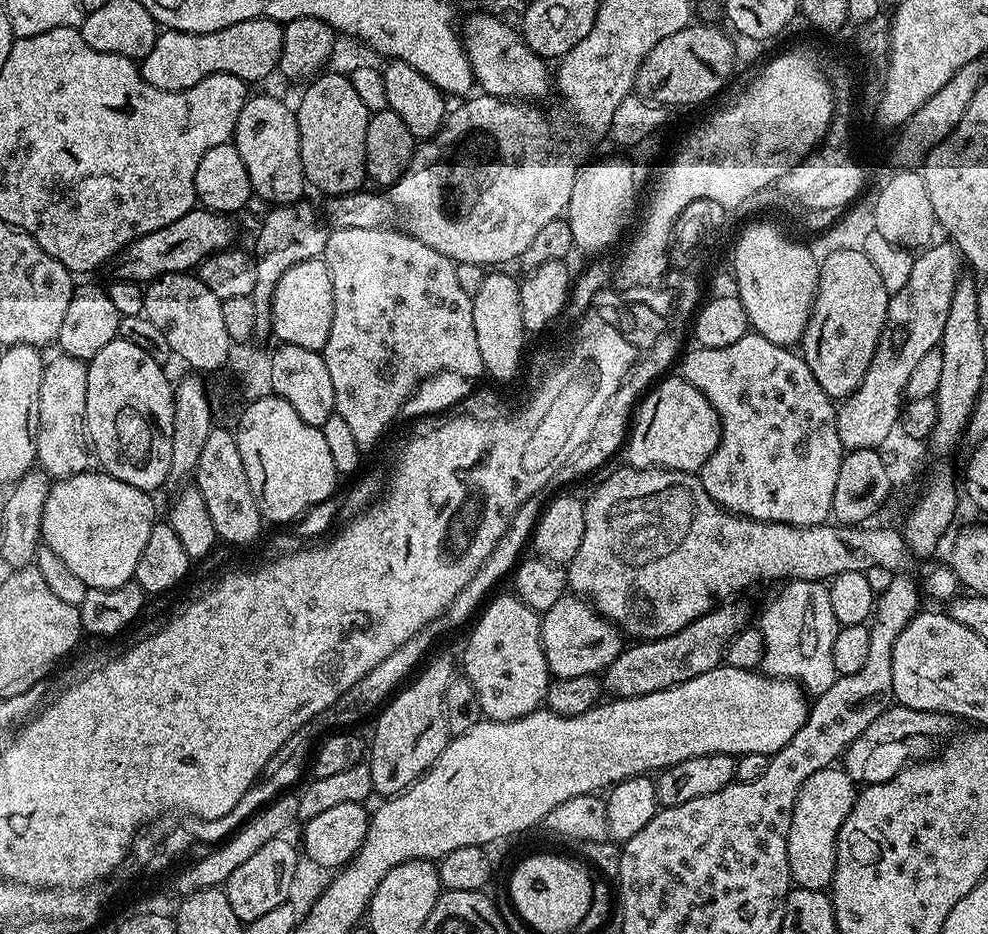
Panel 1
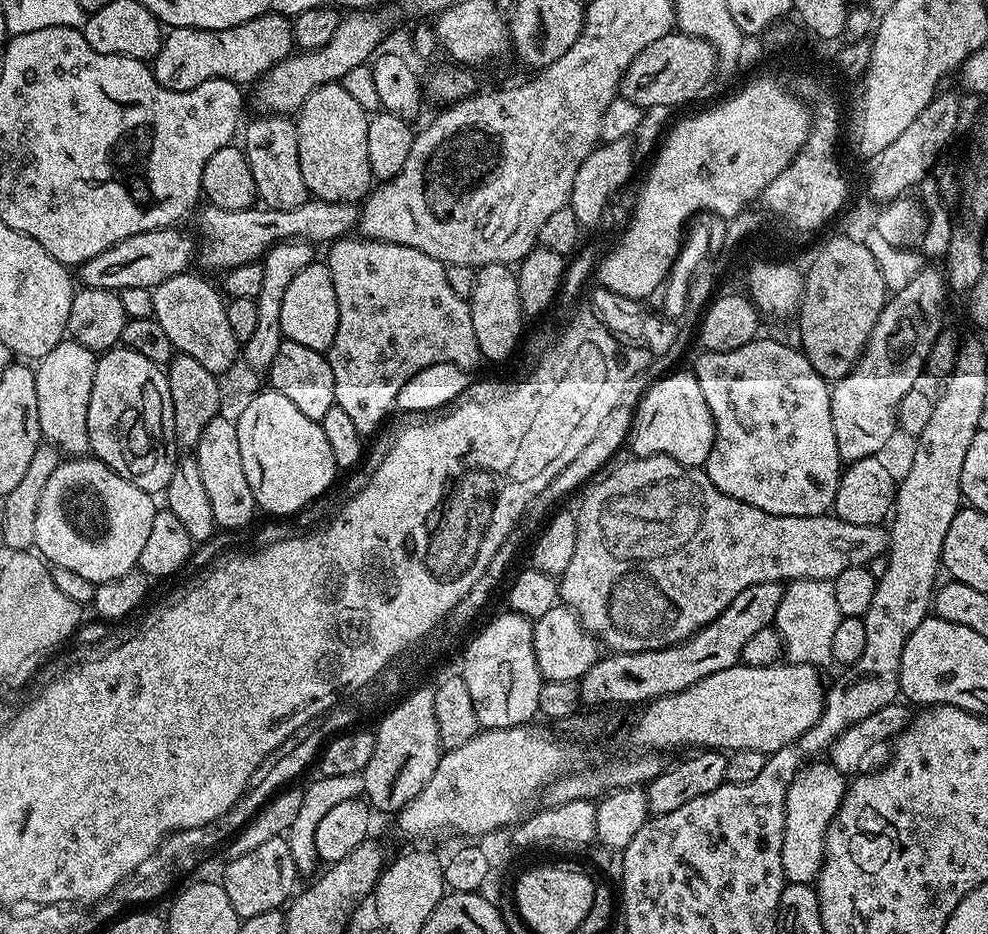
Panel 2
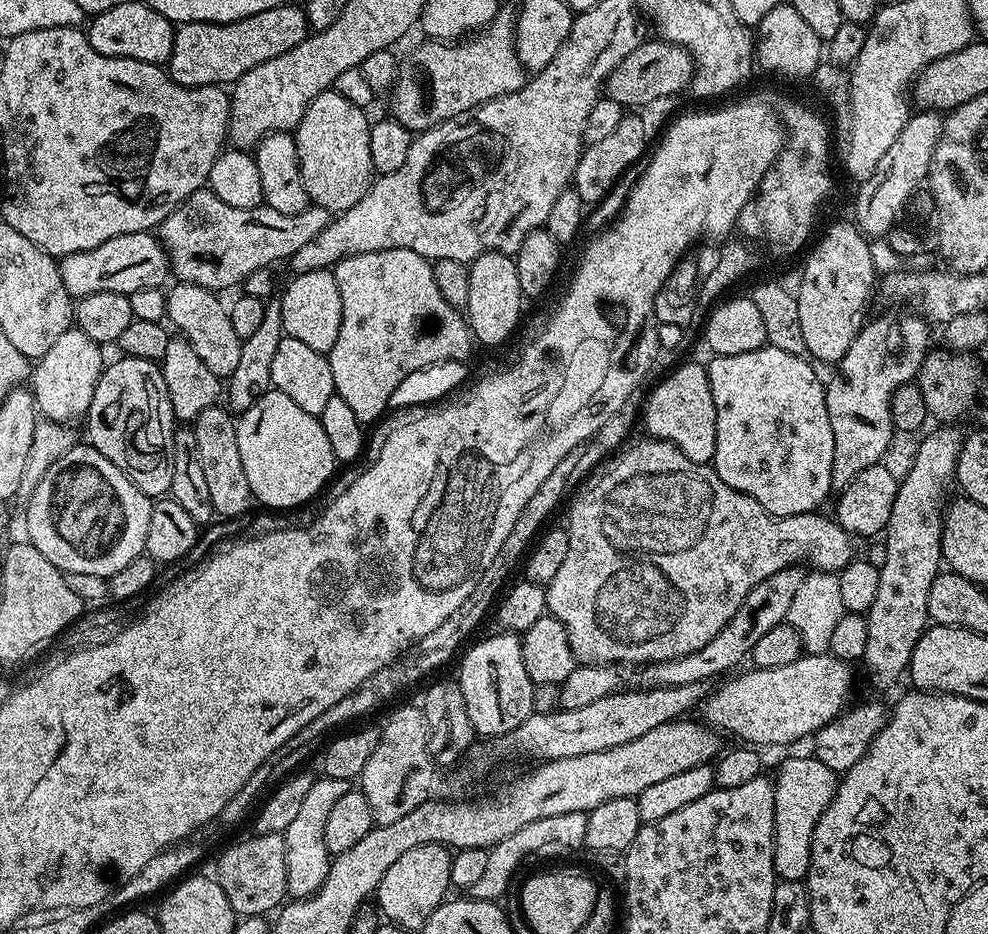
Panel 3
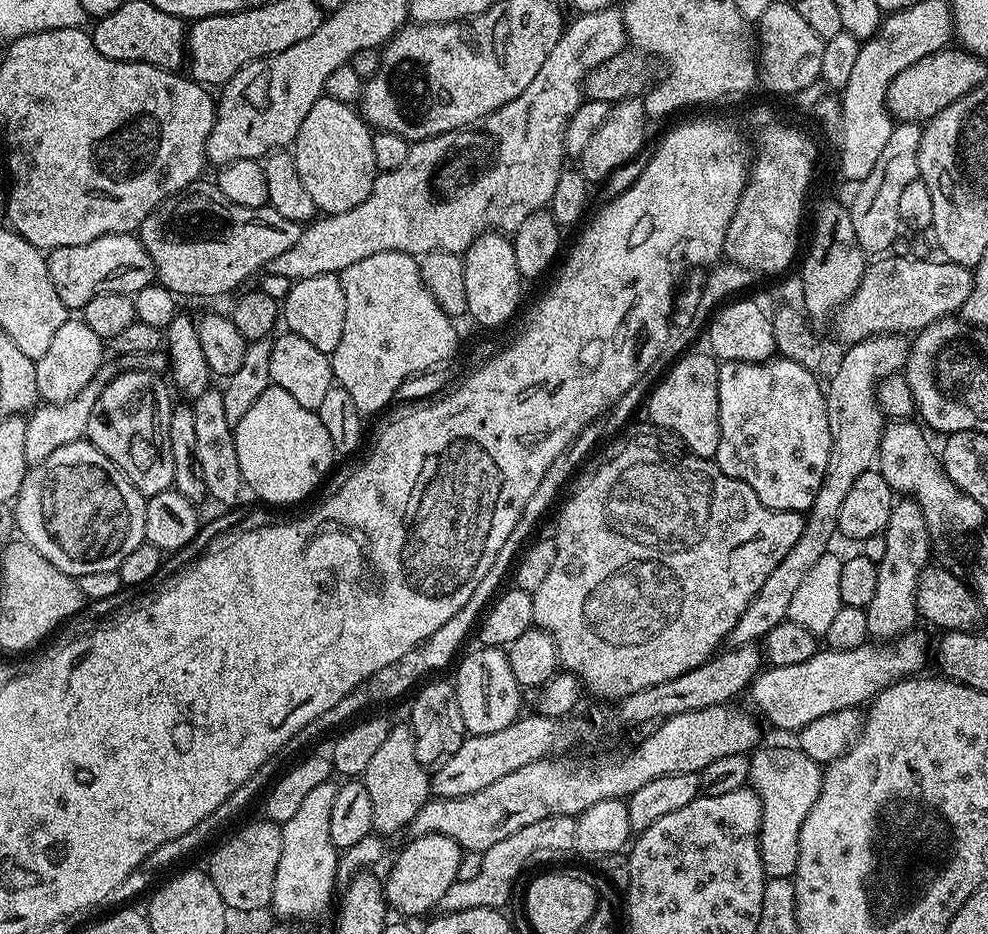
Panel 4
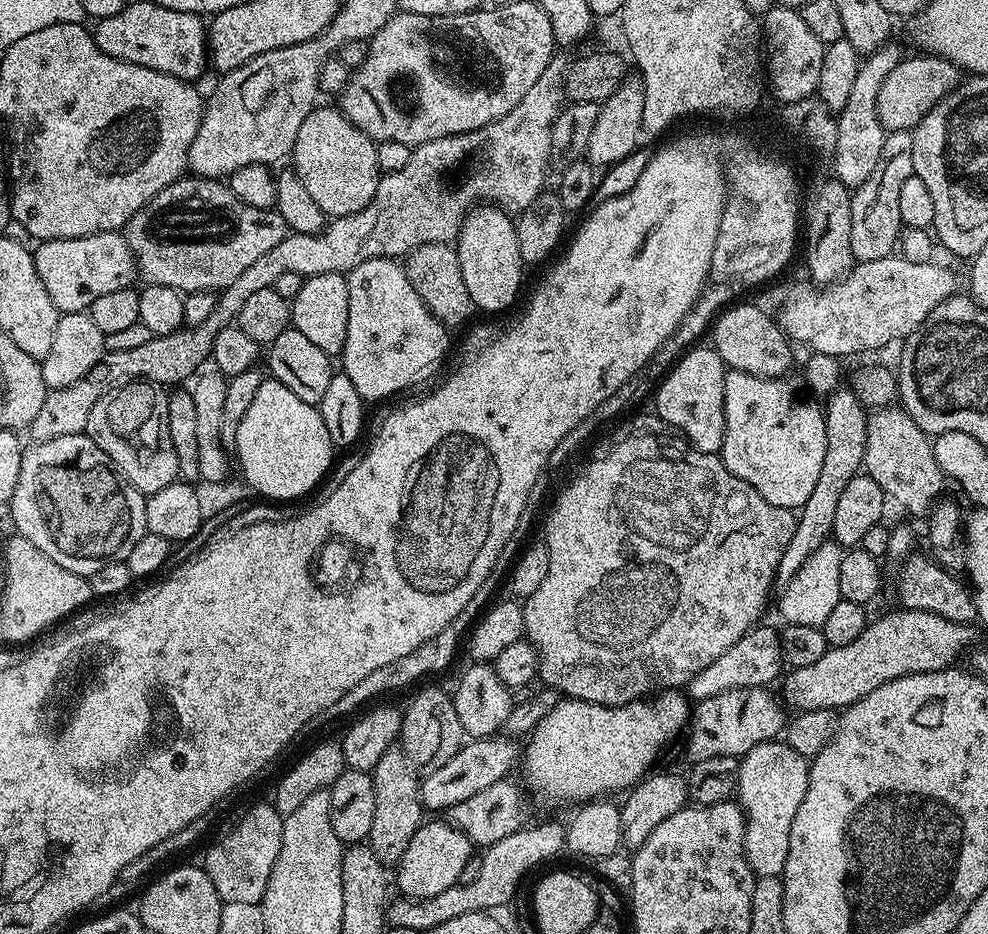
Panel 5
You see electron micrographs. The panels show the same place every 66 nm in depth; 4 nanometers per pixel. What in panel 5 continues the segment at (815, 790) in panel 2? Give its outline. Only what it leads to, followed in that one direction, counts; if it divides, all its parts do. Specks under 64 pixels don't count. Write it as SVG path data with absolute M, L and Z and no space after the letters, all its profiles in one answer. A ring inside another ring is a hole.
M779 739L754 746L740 760L734 796L744 809L744 853L757 877L783 873L786 854L790 854L790 826L794 826L794 814L798 814L798 806L806 798L809 763L809 757L798 754Z

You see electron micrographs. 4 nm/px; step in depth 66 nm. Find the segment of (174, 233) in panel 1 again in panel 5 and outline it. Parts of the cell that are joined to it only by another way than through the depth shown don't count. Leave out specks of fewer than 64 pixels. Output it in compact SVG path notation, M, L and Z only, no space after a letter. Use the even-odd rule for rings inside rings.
M119 231L99 232L82 238L62 238L37 243L34 248L38 278L50 294L56 309L66 312L87 312L102 294L133 287L138 280L136 259L127 240Z

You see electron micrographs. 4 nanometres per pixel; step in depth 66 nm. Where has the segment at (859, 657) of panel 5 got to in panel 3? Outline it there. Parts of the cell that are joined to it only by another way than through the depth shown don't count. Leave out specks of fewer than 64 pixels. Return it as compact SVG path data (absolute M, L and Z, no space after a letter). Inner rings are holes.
M805 654L786 666L774 666L774 670L753 667L752 672L744 672L737 680L728 680L716 693L714 691L703 701L703 723L715 728L721 734L729 732L737 736L737 741L747 742L752 746L760 744L792 744L803 736L811 737L820 728L826 726L849 703L848 695L852 692L853 665L831 654Z

